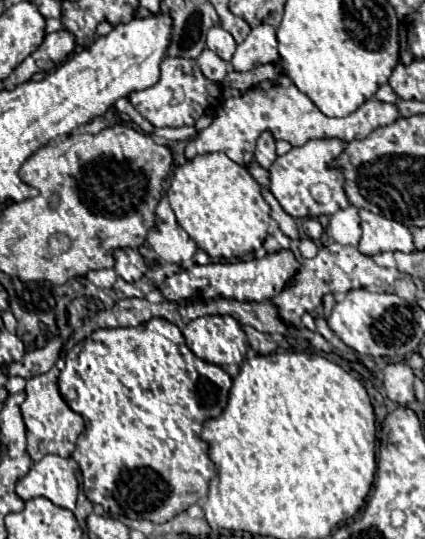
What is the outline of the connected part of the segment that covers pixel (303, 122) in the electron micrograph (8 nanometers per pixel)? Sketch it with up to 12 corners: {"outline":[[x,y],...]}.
{"outline":[[288,76],[226,100],[186,158],[224,152],[248,166],[256,140],[362,140],[396,104],[370,98],[328,118]]}

